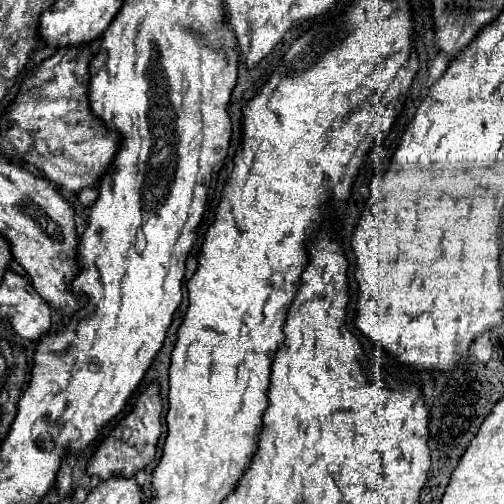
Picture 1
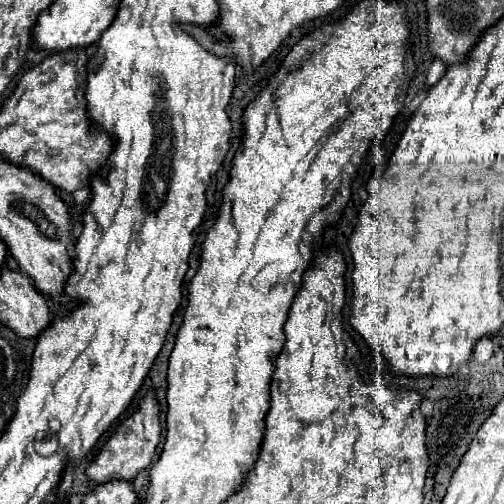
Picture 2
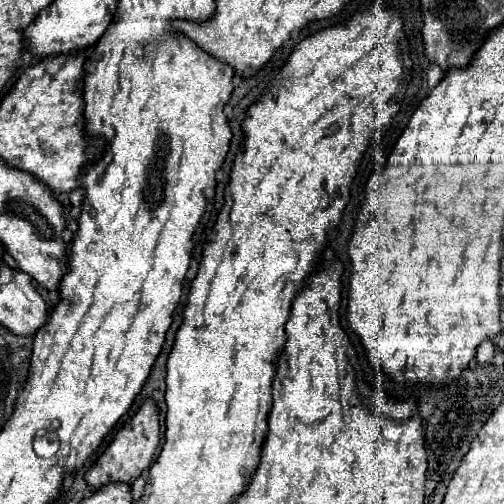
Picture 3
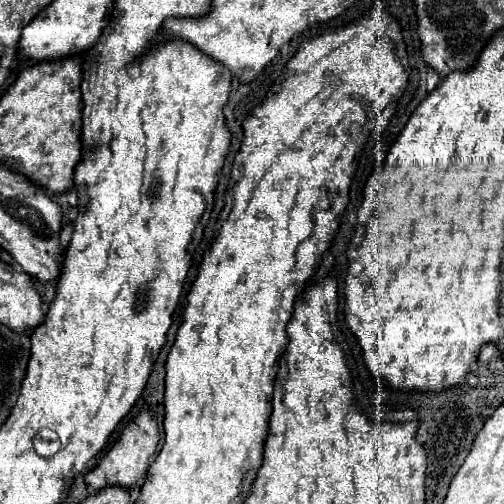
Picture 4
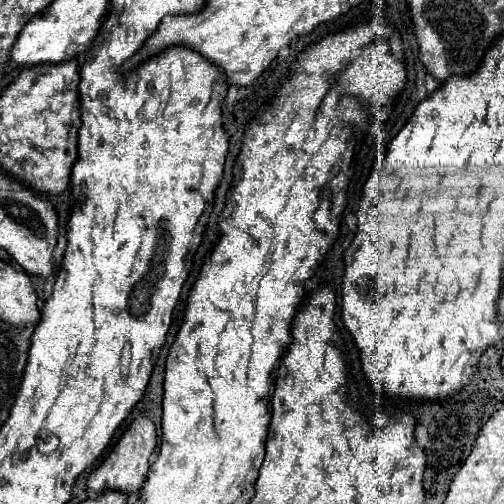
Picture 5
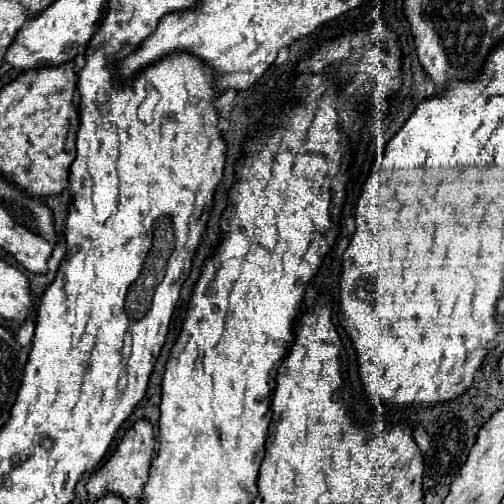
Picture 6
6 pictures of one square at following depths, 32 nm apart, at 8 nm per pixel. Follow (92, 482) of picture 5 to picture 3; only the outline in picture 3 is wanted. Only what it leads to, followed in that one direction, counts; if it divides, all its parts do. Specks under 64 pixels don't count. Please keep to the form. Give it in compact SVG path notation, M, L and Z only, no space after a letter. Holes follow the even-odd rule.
M146 400L138 414L132 416L114 436L114 440L110 442L110 446L104 450L104 454L96 460L96 464L86 472L86 482L92 488L100 488L112 482L122 482L122 484L134 484L136 478L142 476L142 472L152 464L154 452L158 448L160 442L160 422L158 422L158 410L156 406Z

